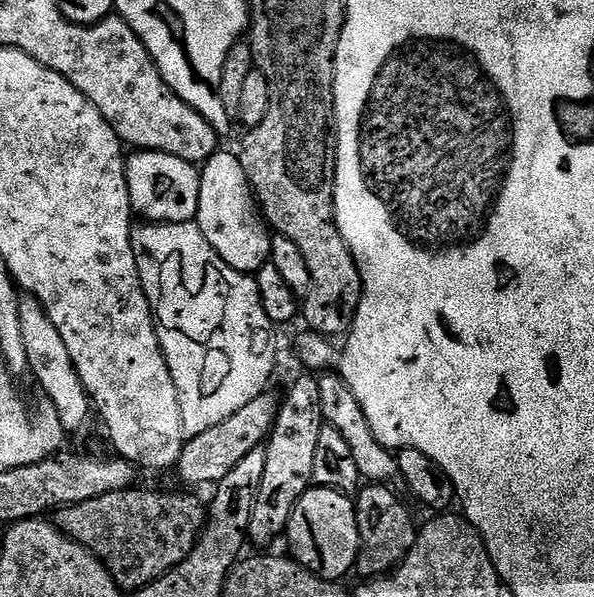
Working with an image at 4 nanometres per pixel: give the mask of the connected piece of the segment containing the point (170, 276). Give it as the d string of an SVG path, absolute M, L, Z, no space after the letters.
M150 221L142 224L144 227L136 226L131 232L131 244L137 261L137 273L141 277L141 285L147 300L151 306L151 313L155 321L155 332L159 338L159 344L163 350L165 361L169 365L169 373L173 377L173 385L177 385L177 397L181 405L181 421L183 422L183 434L190 437L197 433L205 433L205 429L213 429L213 425L221 425L225 417L233 417L249 401L253 401L268 390L267 382L275 371L275 335L273 325L269 317L265 317L265 309L261 309L261 293L255 284L255 275L244 273L233 269L218 253L205 241L205 233L201 233L199 224L190 223L152 223Z

